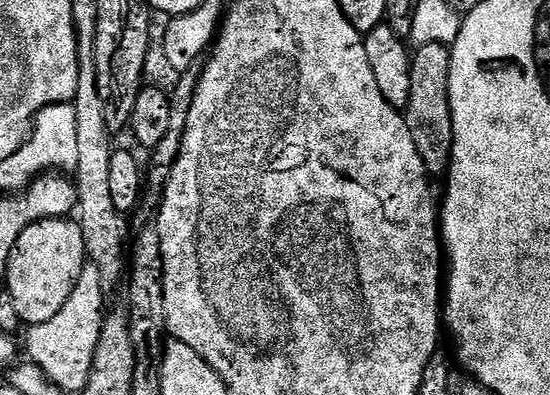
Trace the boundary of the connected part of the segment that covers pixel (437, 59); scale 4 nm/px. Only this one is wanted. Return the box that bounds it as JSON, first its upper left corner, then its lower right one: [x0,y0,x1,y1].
[405,44,453,178]

